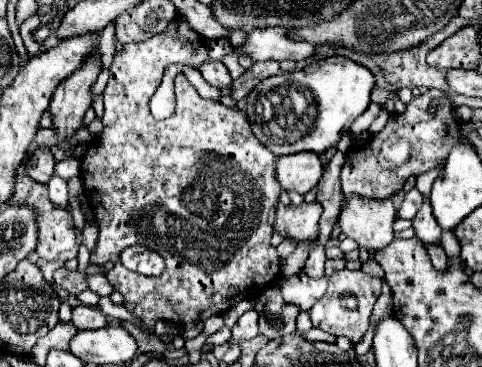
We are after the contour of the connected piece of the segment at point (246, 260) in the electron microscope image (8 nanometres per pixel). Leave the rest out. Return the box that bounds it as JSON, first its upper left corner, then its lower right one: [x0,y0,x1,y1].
[81,16,281,332]

